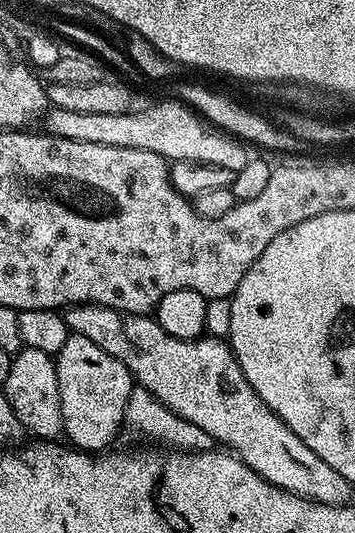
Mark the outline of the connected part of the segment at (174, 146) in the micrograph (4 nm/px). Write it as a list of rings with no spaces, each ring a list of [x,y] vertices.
[[[179,100],[158,102],[147,110],[131,109],[128,114],[89,114],[68,112],[68,108],[47,109],[44,115],[45,133],[55,134],[64,140],[84,144],[104,144],[108,148],[132,148],[156,152],[171,163],[180,160],[200,160],[204,164],[220,164],[220,168],[239,171],[244,165],[243,143],[225,130],[214,126],[197,111]]]

